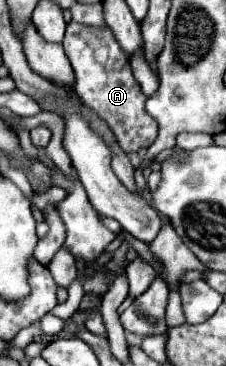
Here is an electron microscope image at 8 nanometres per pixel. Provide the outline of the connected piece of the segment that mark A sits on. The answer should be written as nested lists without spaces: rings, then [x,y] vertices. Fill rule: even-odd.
[[[69,22],[63,48],[75,70],[75,94],[109,124],[123,152],[139,152],[149,148],[157,136],[157,122],[147,114],[147,98],[141,92],[141,86],[131,72],[129,60],[119,48],[111,30]]]

